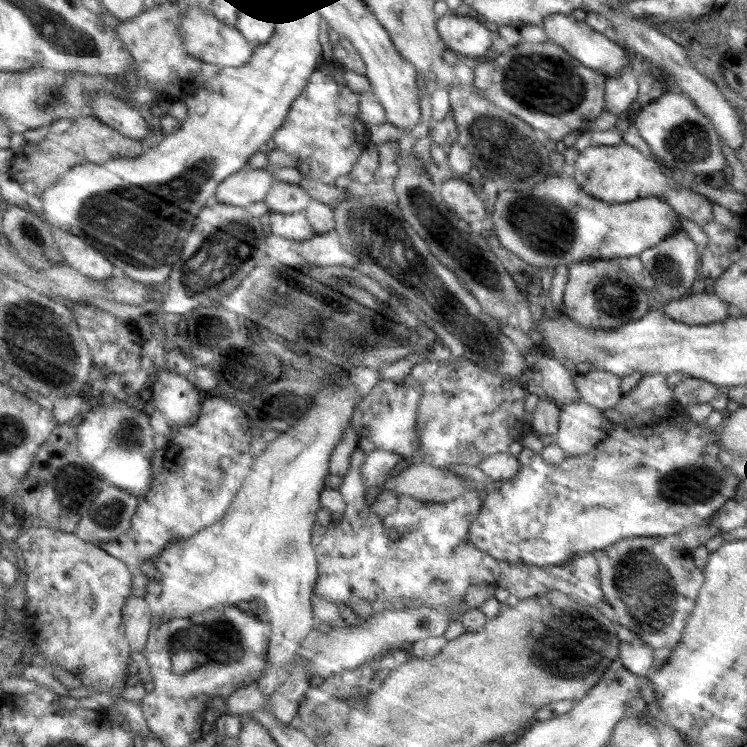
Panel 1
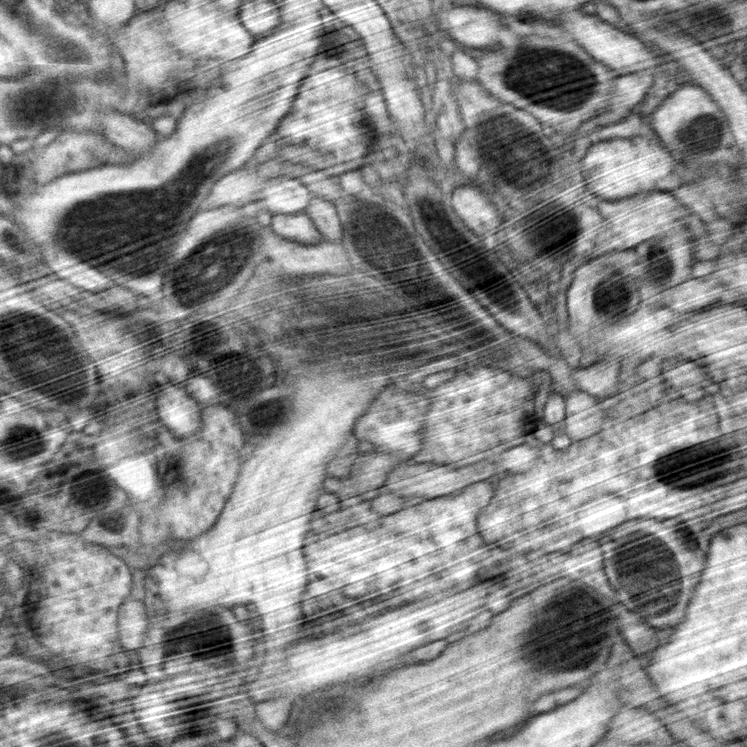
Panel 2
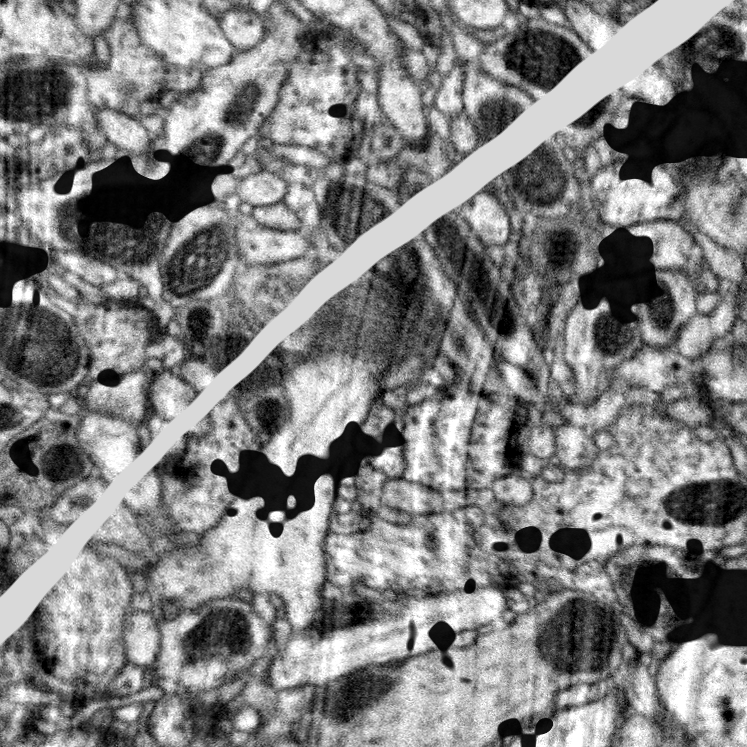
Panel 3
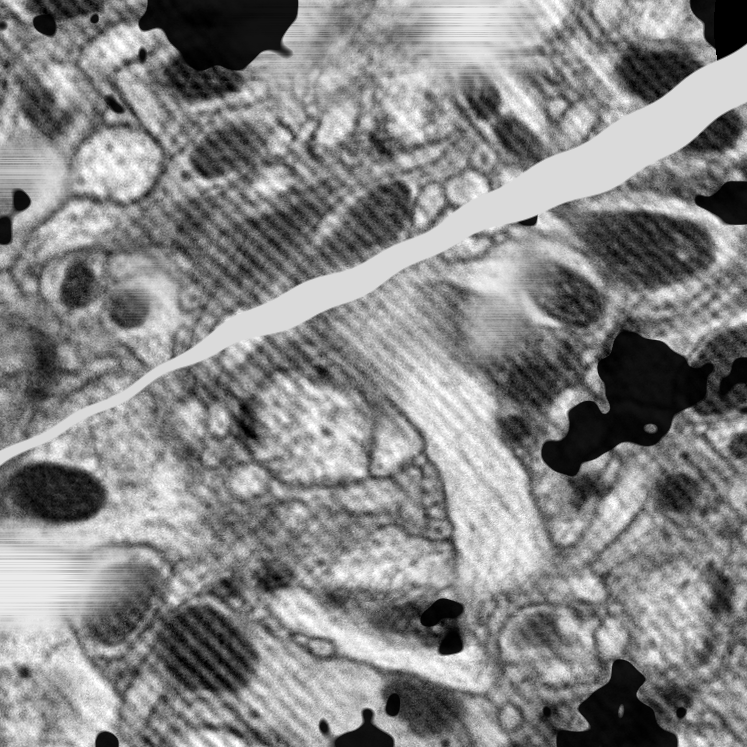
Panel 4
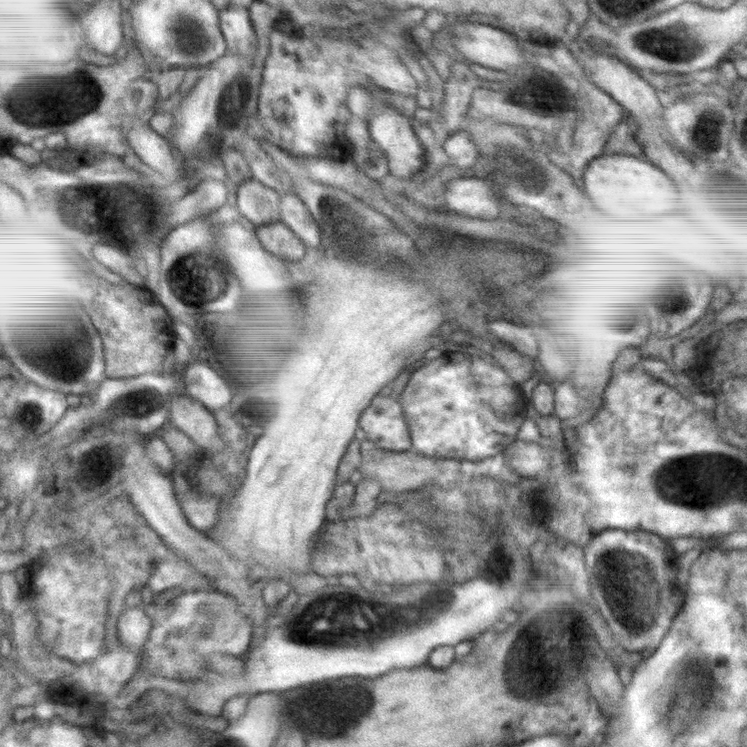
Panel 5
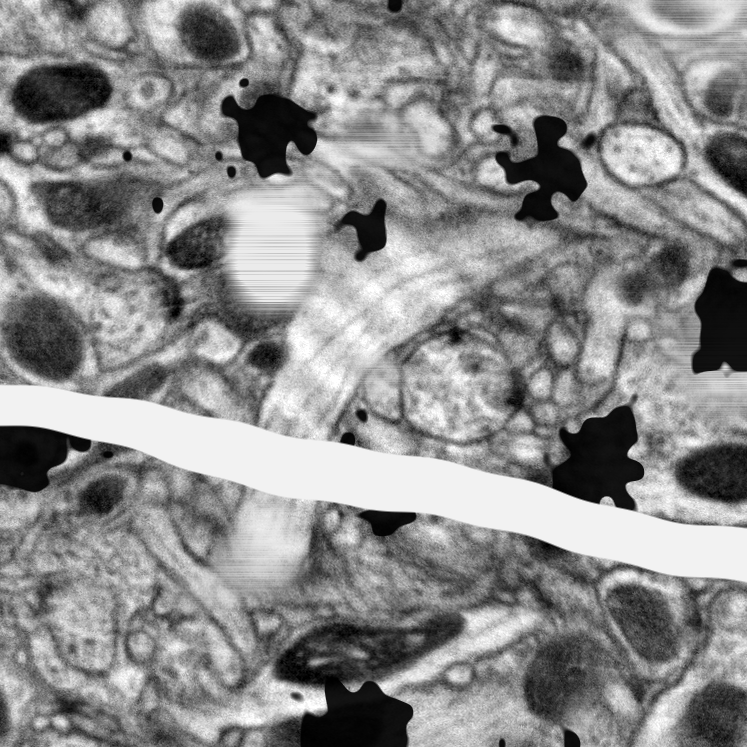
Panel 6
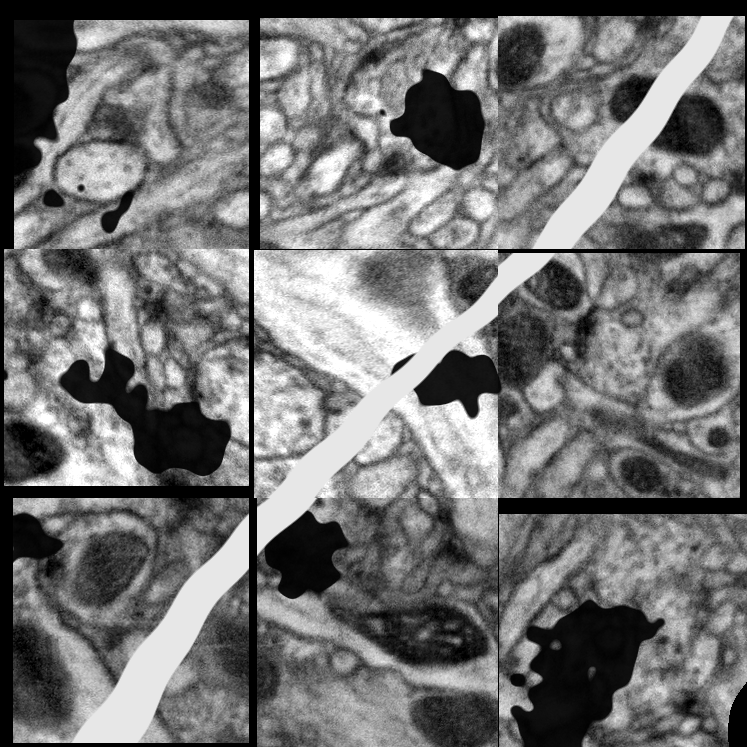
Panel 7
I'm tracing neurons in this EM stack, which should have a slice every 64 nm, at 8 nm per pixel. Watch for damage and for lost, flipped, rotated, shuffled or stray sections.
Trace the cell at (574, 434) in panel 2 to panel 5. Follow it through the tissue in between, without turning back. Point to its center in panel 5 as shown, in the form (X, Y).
(567, 404)

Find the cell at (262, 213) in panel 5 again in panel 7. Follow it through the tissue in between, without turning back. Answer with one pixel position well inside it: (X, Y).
(478, 204)

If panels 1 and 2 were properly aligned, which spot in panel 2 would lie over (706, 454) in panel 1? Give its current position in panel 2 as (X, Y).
(703, 437)

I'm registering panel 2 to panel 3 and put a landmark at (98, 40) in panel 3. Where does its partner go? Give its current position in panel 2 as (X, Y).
(112, 47)

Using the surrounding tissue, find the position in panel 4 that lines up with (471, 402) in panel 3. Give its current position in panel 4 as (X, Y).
(289, 380)

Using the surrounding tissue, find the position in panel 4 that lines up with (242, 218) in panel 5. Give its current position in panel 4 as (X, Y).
(504, 234)

